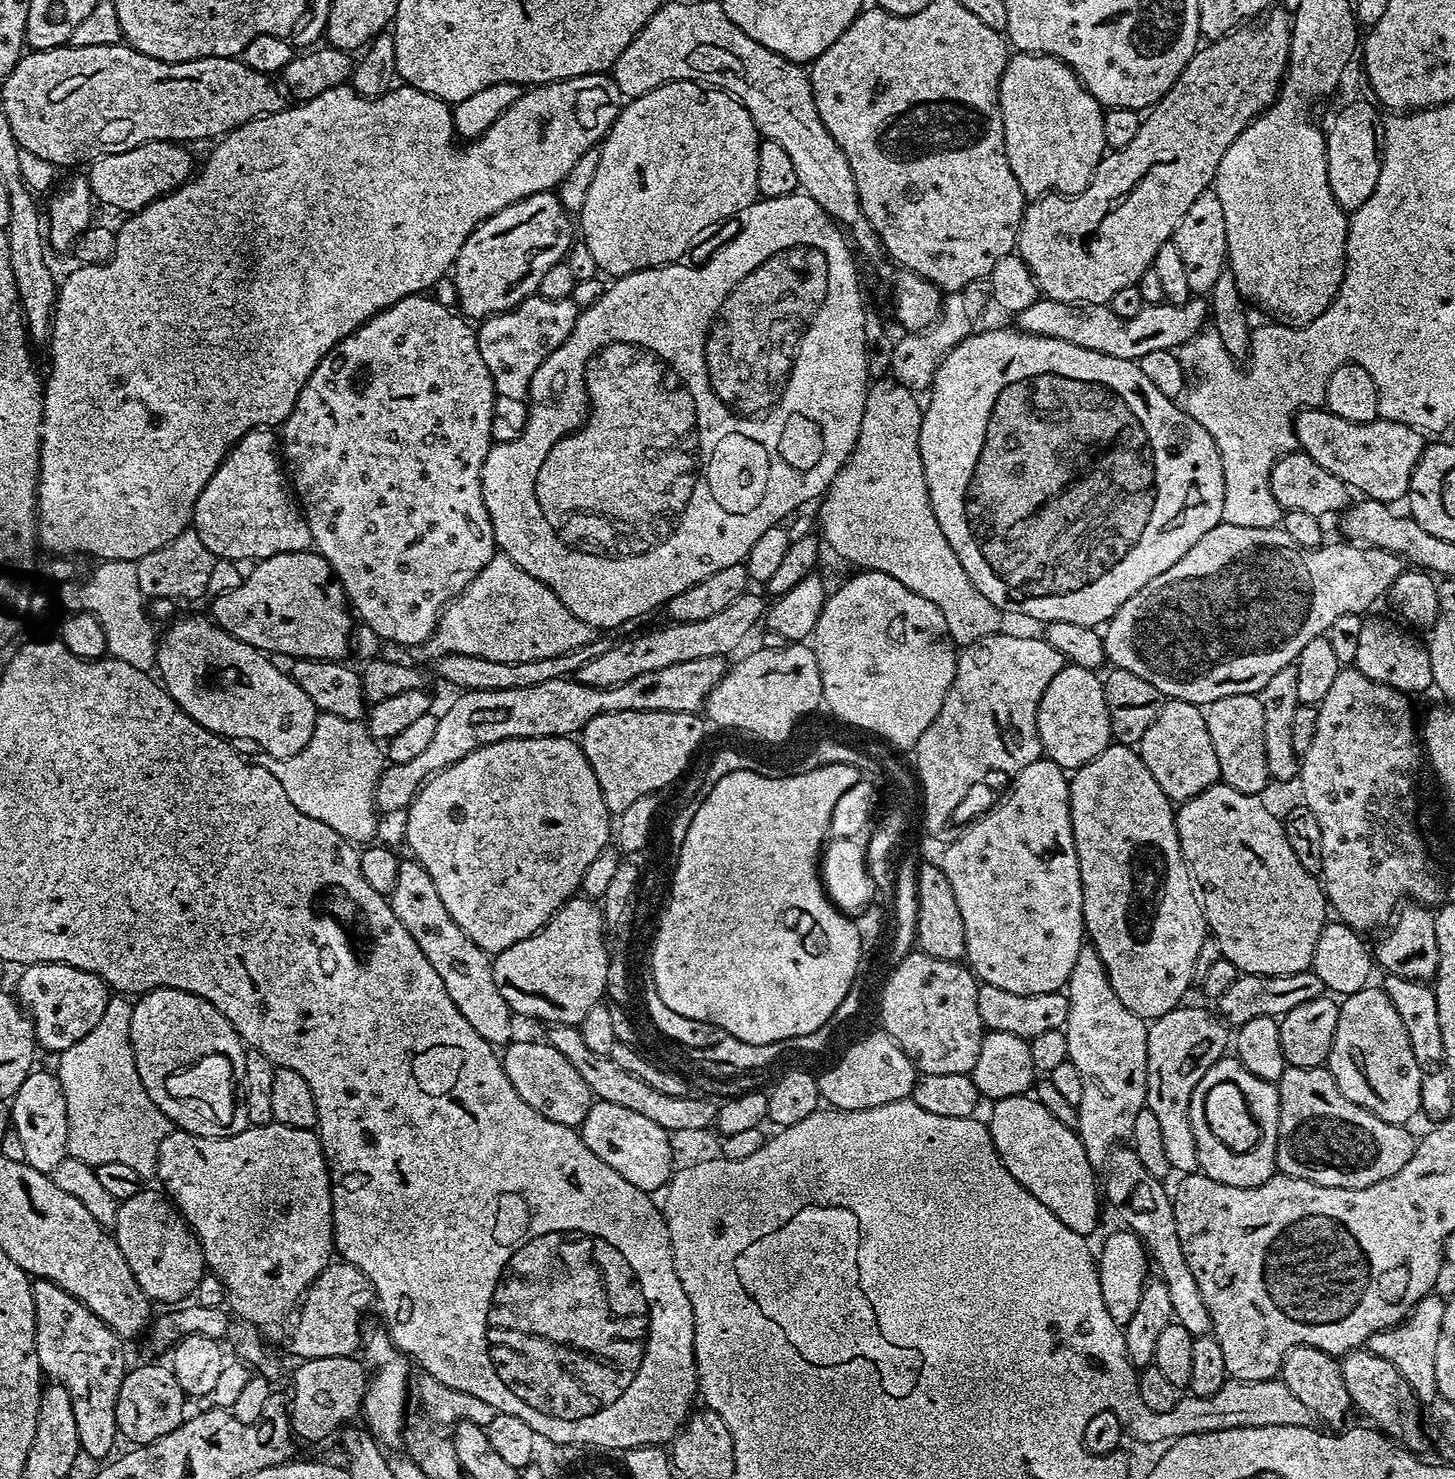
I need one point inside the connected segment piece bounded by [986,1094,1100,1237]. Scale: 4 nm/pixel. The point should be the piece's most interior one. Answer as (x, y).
(1046, 1156)

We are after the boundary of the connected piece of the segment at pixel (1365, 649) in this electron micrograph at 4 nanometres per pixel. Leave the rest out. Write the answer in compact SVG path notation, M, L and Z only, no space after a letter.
M1372 620L1361 623L1360 637L1354 657L1355 667L1372 680L1389 684L1397 691L1413 694L1419 688L1432 684L1430 654L1423 643L1420 644L1399 623L1391 624L1388 620Z

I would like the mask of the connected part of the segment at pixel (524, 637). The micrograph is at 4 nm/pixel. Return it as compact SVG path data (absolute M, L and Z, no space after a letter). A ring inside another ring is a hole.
M508 554L493 556L492 561L449 602L444 609L442 624L456 632L469 632L488 648L513 648L521 661L550 659L573 649L583 649L588 644L587 632L590 631L589 625L576 619L576 615L560 601L555 588L549 588L544 581L531 576Z

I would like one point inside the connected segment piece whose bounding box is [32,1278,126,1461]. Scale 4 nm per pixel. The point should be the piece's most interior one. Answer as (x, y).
(76, 1349)

